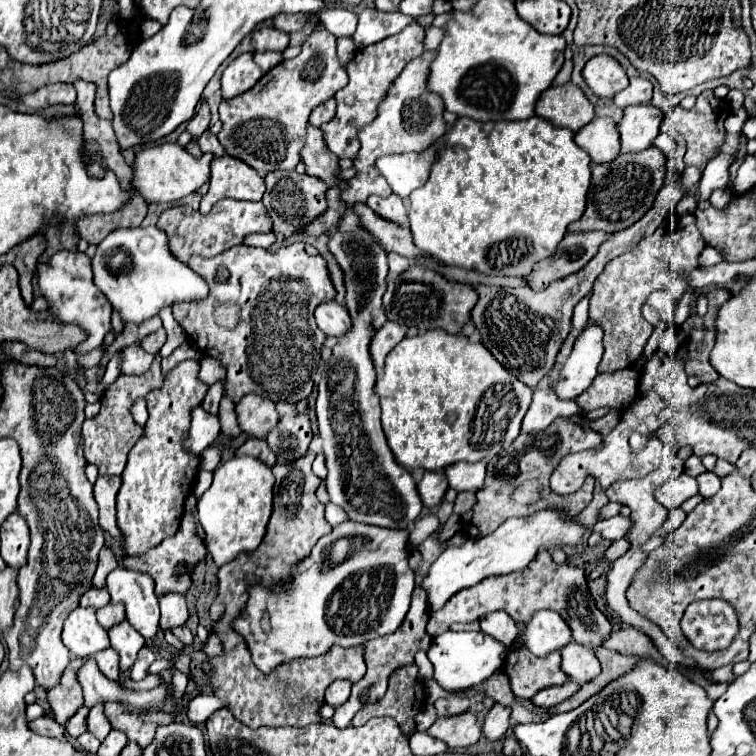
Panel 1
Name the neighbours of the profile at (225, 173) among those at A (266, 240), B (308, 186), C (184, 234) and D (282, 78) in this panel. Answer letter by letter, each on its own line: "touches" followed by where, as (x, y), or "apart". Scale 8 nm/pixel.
A: apart
B: touches (265, 188)
C: touches (227, 198)
D: touches (245, 162)

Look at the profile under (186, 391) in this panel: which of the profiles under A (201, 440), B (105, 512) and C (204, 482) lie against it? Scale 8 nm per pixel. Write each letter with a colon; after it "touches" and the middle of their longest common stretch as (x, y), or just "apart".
A: touches (188, 434)
B: touches (115, 508)
C: touches (196, 481)

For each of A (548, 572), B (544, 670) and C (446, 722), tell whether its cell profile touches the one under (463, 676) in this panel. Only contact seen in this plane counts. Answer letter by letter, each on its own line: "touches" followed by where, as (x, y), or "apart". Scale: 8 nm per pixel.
A: touches (441, 633)
B: touches (506, 657)
C: apart

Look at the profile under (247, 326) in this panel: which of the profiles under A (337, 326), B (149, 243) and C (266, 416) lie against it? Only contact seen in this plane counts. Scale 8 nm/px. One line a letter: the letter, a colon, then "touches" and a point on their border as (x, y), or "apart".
A: touches (315, 319)
B: touches (204, 279)
C: touches (258, 395)

